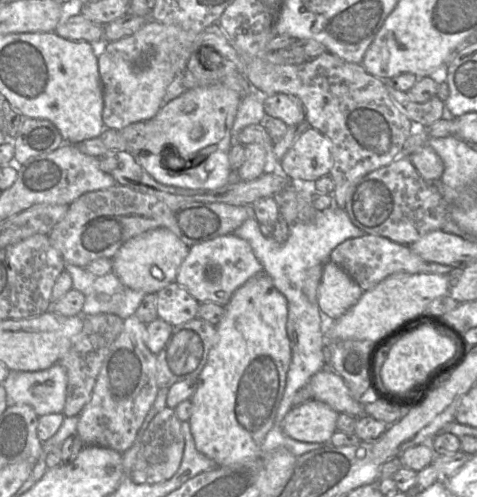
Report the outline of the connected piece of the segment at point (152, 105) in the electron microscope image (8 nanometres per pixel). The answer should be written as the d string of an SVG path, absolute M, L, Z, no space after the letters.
M150 19L134 34L107 43L98 57L104 101L102 119L107 128L122 130L130 124L150 120L158 113L167 87L186 69L196 35Z

